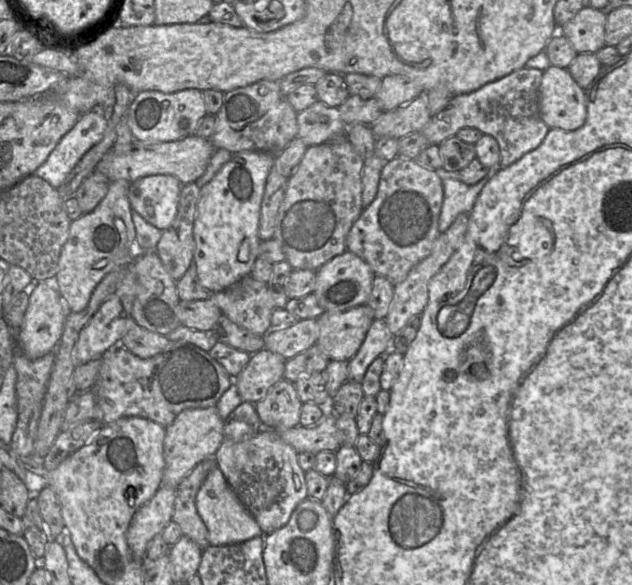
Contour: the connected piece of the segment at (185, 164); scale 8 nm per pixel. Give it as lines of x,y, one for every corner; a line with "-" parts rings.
194,134
168,142
144,142
133,139
130,152
116,155
110,150
98,162
95,170
104,174
110,182
126,180
132,183
150,175
172,175
185,185
195,182
204,174
215,150
210,138
202,138

